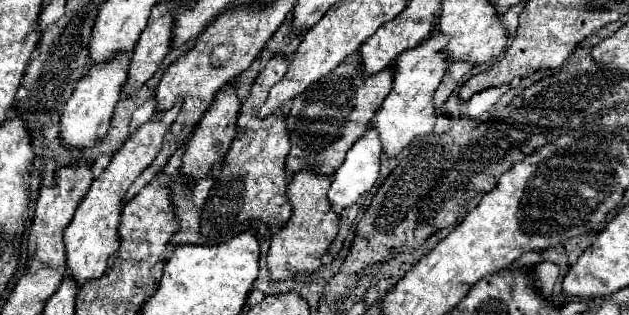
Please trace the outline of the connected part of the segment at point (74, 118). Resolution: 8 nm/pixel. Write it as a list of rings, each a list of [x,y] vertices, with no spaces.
[[[117,55],[115,59],[111,59],[111,63],[103,63],[103,67],[91,67],[89,73],[77,83],[61,115],[61,139],[65,145],[73,145],[75,149],[93,147],[97,139],[103,139],[103,135],[109,129],[109,121],[119,101],[121,89],[127,81],[129,63],[131,55]]]

